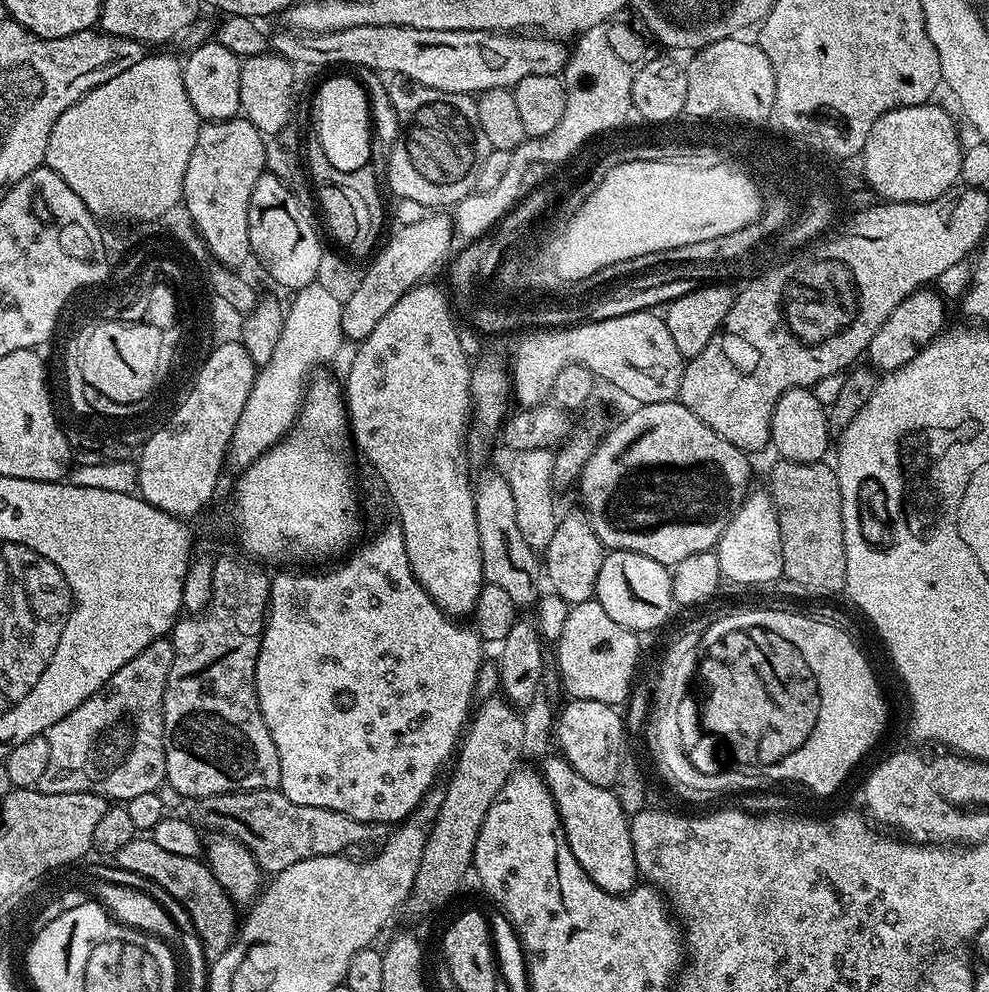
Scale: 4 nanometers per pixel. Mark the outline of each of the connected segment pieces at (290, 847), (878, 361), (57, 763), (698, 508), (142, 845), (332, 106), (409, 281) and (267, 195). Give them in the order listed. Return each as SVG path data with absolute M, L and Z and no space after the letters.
M274 788L223 792L221 796L203 797L199 804L199 823L205 829L213 828L213 833L229 836L246 846L260 869L268 874L286 870L286 866L294 866L294 862L306 862L306 858L339 856L346 846L383 841L390 832L387 824L363 824L338 810L298 806L298 802L290 802L290 798Z
M928 286L919 288L906 298L902 298L902 302L898 302L898 306L890 310L890 318L886 318L882 326L878 326L878 334L870 338L870 346L866 353L867 363L880 374L887 374L906 366L910 358L917 356L931 340L945 331L944 307L946 307L944 297L939 291Z
M161 638L150 642L142 654L130 658L118 674L114 674L98 691L90 694L82 706L70 710L66 718L54 722L47 730L50 742L50 762L38 785L46 794L98 794L109 802L127 802L138 794L160 792L166 780L166 750L164 749L164 695L170 678L170 662L174 662L172 641Z
M679 399L658 402L657 404L641 404L633 409L633 412L621 424L614 425L613 423L607 429L604 433L604 439L594 451L589 452L588 460L579 473L578 489L580 488L580 496L584 499L585 509L583 508L583 511L587 515L594 534L598 534L605 549L618 552L637 552L646 558L654 558L654 562L665 566L674 566L678 562L682 562L682 558L690 558L690 554L713 551L720 543L720 535L726 530L730 518L736 513L741 502L748 497L748 493L753 487L752 464L748 461L751 460L749 453L730 442L726 442L726 438L722 438L717 432L710 430L710 426L706 426L702 422L702 418L694 418L694 414L690 414L690 410L686 410L686 406L680 403Z
M137 838L126 842L126 846L116 852L114 864L122 872L140 874L150 882L157 883L170 897L176 899L190 916L194 930L209 957L215 958L223 954L237 937L237 905L233 904L231 898L222 890L218 878L214 878L203 859L169 854L162 850L162 846L158 846L158 842L150 838Z
M355 75L332 76L321 82L316 92L316 132L330 166L347 172L369 167L372 159L373 121L368 93Z
M436 210L424 216L420 222L414 222L410 226L399 225L397 232L389 238L388 245L384 249L381 247L371 257L372 265L363 269L358 290L355 290L349 301L342 304L342 330L345 341L359 342L366 339L370 330L374 330L374 326L378 326L378 322L386 318L386 313L394 307L394 302L398 302L402 294L419 284L416 276L428 271L428 268L444 255L448 241L454 238L453 217L444 215L448 214Z
M265 174L254 182L254 190L250 194L250 246L252 247L255 259L260 259L262 267L268 271L268 276L276 284L281 284L284 288L295 290L305 288L307 284L317 283L319 274L319 263L322 262L325 249L320 248L320 236L316 233L314 225L308 221L308 216L304 213L305 205L285 186L278 177Z

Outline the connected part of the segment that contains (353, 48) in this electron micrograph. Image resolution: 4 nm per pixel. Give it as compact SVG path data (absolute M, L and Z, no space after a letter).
M350 26L348 30L334 30L333 32L272 32L270 36L270 48L277 56L285 56L291 60L293 65L313 64L316 68L324 68L327 64L350 64L353 69L358 67L369 67L370 70L379 74L391 74L392 76L405 76L416 84L430 86L434 90L446 90L446 94L481 94L495 88L513 89L522 78L530 78L534 74L550 74L555 76L563 73L565 64L569 58L569 49L563 48L561 41L556 38L549 38L543 34L517 34L514 32L487 32L486 30L426 30L425 28L407 28L406 26Z

